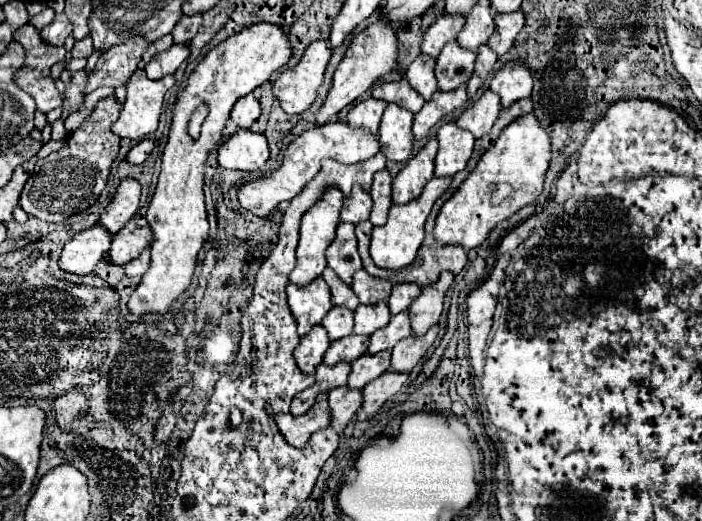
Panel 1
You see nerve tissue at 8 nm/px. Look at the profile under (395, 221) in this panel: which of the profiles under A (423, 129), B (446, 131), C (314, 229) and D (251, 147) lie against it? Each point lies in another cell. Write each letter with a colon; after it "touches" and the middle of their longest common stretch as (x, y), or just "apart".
A: apart
B: touches (442, 177)
C: apart
D: apart

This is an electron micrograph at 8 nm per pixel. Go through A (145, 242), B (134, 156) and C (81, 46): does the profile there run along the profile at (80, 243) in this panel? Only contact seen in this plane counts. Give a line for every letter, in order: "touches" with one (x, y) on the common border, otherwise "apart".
A: touches (110, 247)
B: apart
C: apart

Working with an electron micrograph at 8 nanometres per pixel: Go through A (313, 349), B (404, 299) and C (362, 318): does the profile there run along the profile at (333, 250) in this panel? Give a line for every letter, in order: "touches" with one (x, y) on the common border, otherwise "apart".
A: apart
B: apart
C: apart

